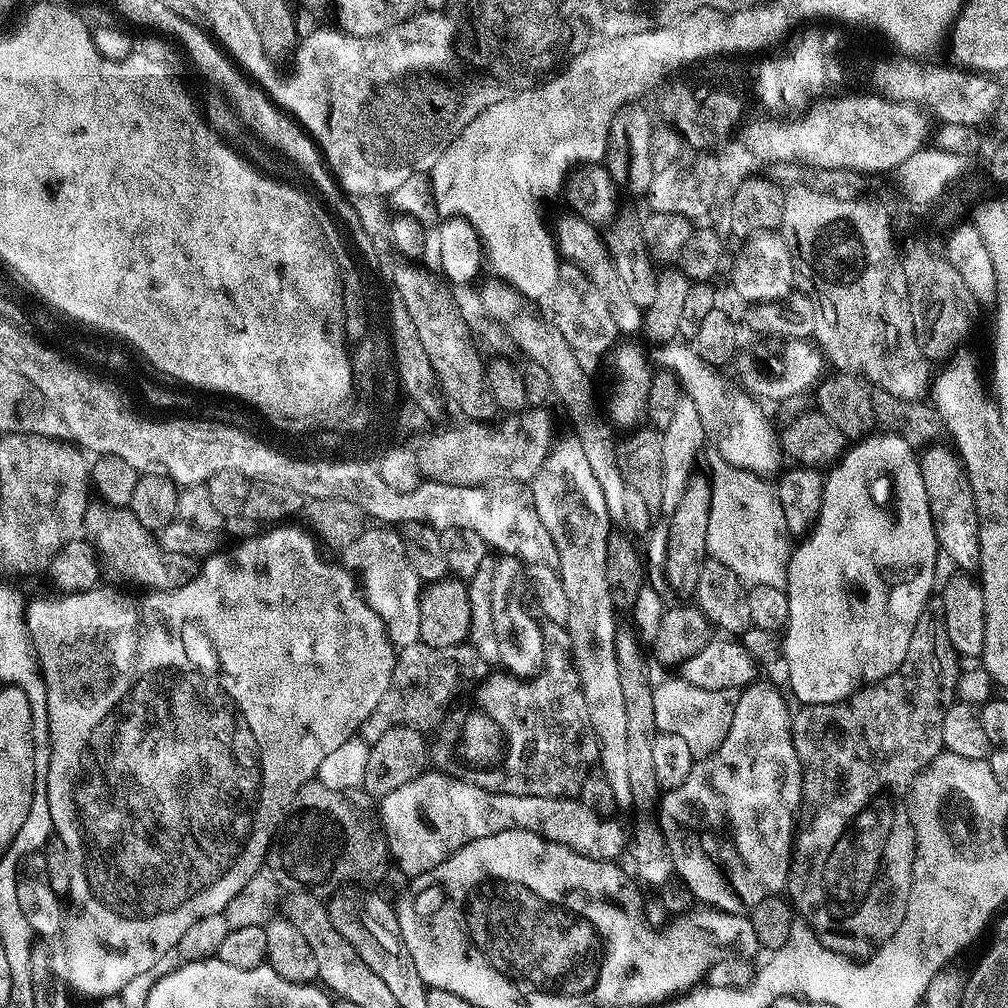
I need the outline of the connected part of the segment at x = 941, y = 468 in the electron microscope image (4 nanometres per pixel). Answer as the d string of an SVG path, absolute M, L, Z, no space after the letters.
M940 443L927 445L918 456L922 486L926 486L926 502L930 506L930 518L936 535L936 547L941 553L950 556L956 570L972 574L980 566L980 535L974 490L960 457L947 443Z

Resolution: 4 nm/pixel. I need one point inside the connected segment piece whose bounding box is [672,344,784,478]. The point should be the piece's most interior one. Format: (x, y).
(732, 421)

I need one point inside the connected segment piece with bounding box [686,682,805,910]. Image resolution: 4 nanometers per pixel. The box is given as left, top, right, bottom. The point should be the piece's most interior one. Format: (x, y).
(753, 780)

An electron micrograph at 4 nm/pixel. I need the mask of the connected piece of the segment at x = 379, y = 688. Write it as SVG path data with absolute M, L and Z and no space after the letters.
M284 522L284 523L281 523L281 524L280 524L280 525L279 525L279 526L272 526L272 527L269 527L269 528L268 528L268 529L267 529L267 530L260 530L260 531L257 531L257 532L260 532L260 533L258 533L258 534L257 534L257 536L252 536L252 537L250 537L250 538L249 538L249 540L244 540L244 541L242 541L242 542L241 542L241 544L240 544L240 545L238 545L238 546L237 546L237 548L236 548L236 549L234 549L234 550L233 550L233 552L232 552L232 556L222 556L222 554L215 554L215 555L211 555L211 556L209 556L209 557L208 557L208 558L207 558L207 559L205 559L205 560L204 560L204 561L203 561L203 563L201 563L201 564L200 564L200 565L199 565L199 568L198 568L198 571L197 571L197 573L196 573L196 576L195 576L195 577L194 577L194 579L193 579L193 580L192 580L192 581L191 581L191 582L190 582L190 583L188 583L188 584L184 584L184 585L183 585L183 587L181 587L181 588L173 588L173 589L172 589L172 591L170 591L170 592L161 592L161 591L159 591L159 590L152 590L152 591L149 591L149 592L148 592L148 593L147 593L147 594L136 594L136 595L140 595L140 596L127 596L127 594L126 594L126 593L124 593L124 592L115 592L115 590L114 590L114 589L112 589L112 588L103 588L103 586L97 586L97 587L94 587L94 588L89 588L89 589L87 589L87 590L85 590L85 591L83 591L83 592L69 592L69 593L67 593L67 594L60 594L60 595L57 595L57 597L58 597L58 598L57 598L57 600L55 600L55 598L54 598L54 597L52 597L52 596L44 596L44 597L42 597L42 598L41 598L41 600L32 600L32 601L31 601L31 599L29 599L29 600L28 600L28 601L27 601L27 604L26 604L26 613L27 613L27 626L28 626L28 630L29 630L29 634L30 634L30 636L31 636L31 638L32 638L32 644L33 644L33 646L34 646L34 647L35 647L35 648L36 648L36 654L37 654L37 658L38 658L38 660L39 660L39 662L40 662L40 669L41 669L41 671L42 671L42 672L43 672L43 673L44 673L44 681L45 681L45 682L46 682L46 690L47 690L47 691L48 691L48 721L49 721L49 722L50 722L50 742L51 742L51 743L52 743L52 753L51 753L51 754L50 754L50 770L49 770L49 771L48 771L48 801L49 801L49 802L50 802L50 818L51 818L51 819L52 819L52 826L53 826L53 829L54 829L54 832L55 832L55 835L56 835L56 836L57 836L57 837L58 837L58 838L59 838L59 839L60 839L60 841L62 841L62 842L63 842L63 843L64 843L64 845L65 845L65 846L66 846L66 850L67 850L67 851L68 851L68 856L69 856L69 858L70 858L70 859L71 859L71 860L72 860L72 866L73 866L73 869L74 869L74 872L75 872L75 875L76 875L76 876L77 876L77 877L79 877L79 878L76 878L76 879L73 879L73 881L72 881L72 886L71 886L71 889L70 889L70 901L71 901L71 900L72 900L72 912L71 912L71 908L70 908L70 911L69 911L69 912L68 912L68 913L67 913L67 916L66 916L66 923L65 923L65 925L64 925L64 927L63 927L63 929L62 929L62 941L63 941L63 940L64 940L64 964L63 964L63 960L62 960L62 968L63 968L63 971L64 971L64 968L65 968L65 970L66 970L66 971L68 971L68 976L67 976L67 975L66 975L66 983L67 983L67 987L68 987L68 988L69 988L69 989L71 989L71 991L72 991L72 992L73 992L73 993L75 993L75 991L76 991L76 992L81 992L81 994L82 994L82 995L84 995L84 996L98 996L98 997L97 997L97 998L105 998L105 997L119 997L119 996L120 996L120 995L121 995L121 993L123 993L123 991L124 991L124 987L125 987L125 986L126 986L126 982L131 982L131 980L132 980L132 979L134 979L134 978L138 978L138 974L146 974L146 970L150 970L150 966L154 966L154 962L158 962L158 958L162 958L162 954L166 954L166 953L167 953L167 952L171 952L171 951L173 951L173 949L175 949L175 946L176 946L176 943L178 943L178 941L180 941L180 939L181 939L181 938L182 938L182 934L186 934L186 930L190 930L190 926L194 926L194 922L198 922L198 918L206 918L206 917L207 917L207 916L209 916L209 915L210 915L210 914L221 914L221 913L223 913L223 911L224 911L224 907L225 907L225 906L227 906L227 904L228 904L228 903L229 903L229 902L230 902L230 898L234 898L234 894L238 894L238 890L242 890L242 886L246 886L246 882L247 882L247 881L248 881L248 879L249 879L249 878L250 878L250 877L251 877L251 876L253 876L253 875L254 875L254 873L255 873L255 872L257 872L257 871L258 871L258 870L259 870L259 868L261 868L261 867L262 867L262 865L263 865L263 864L264 864L264 863L265 863L265 860L266 860L266 857L267 857L267 855L268 855L268 845L269 845L269 844L271 844L271 843L272 843L272 841L273 841L273 839L274 839L274 837L275 837L275 834L276 834L276 830L277 830L277 827L278 827L278 825L279 825L279 823L280 823L280 821L281 821L281 819L282 819L282 817L283 817L283 816L284 816L284 815L285 815L285 813L287 813L287 812L288 812L288 811L289 811L289 808L290 808L290 805L291 805L291 802L292 802L292 799L294 799L294 798L295 798L295 796L296 796L296 792L297 792L297 791L298 791L298 790L299 790L299 789L300 789L300 787L302 787L302 785L304 785L304 784L306 784L306 783L309 783L309 781L311 781L311 780L312 780L312 779L313 779L313 777L315 777L315 776L316 776L316 775L317 775L317 772L318 772L318 770L319 770L319 766L321 766L321 764L322 764L322 760L323 760L323 759L324 759L324 758L326 758L326 756L327 756L327 755L328 755L328 754L330 754L330 752L331 752L331 751L332 751L332 750L337 750L337 748L338 748L338 746L341 746L341 744L343 744L343 743L344 743L344 742L346 742L346 741L347 741L347 740L348 740L348 739L350 739L350 738L352 738L352 737L355 737L355 736L356 736L356 735L357 735L357 733L359 733L359 732L360 732L360 730L359 730L359 728L360 728L360 727L362 727L362 726L363 726L363 724L364 724L364 723L366 723L366 722L367 722L367 720L368 720L368 719L370 719L370 718L371 718L371 716L372 716L372 715L374 715L374 714L375 714L375 712L376 712L376 707L378 707L378 706L379 706L379 704L380 704L380 703L382 703L382 702L383 702L383 700L384 700L384 703L385 703L385 700L386 700L386 697L387 697L387 696L388 696L388 695L389 695L389 692L390 692L390 689L391 689L391 686L392 686L392 675L393 675L393 674L394 674L394 670L395 670L395 669L396 669L396 654L397 654L397 649L396 649L396 648L395 648L395 647L394 647L394 645L393 645L393 643L392 643L392 641L391 641L391 640L389 640L389 639L388 639L388 632L387 632L387 630L386 630L386 628L385 628L385 625L384 625L384 623L383 623L383 621L381 621L381 620L380 620L380 616L379 616L379 614L378 614L378 613L375 613L375 612L374 612L374 610L372 610L372 609L371 609L371 606L369 606L369 605L368 605L368 604L367 604L367 602L366 602L366 600L365 600L365 599L364 599L364 597L363 597L363 595L362 595L362 592L361 592L361 589L360 589L360 588L359 588L359 587L358 587L358 584L357 584L357 581L356 581L356 584L355 584L355 582L354 582L354 581L352 581L352 576L353 576L353 573L352 573L352 572L351 572L351 571L349 571L349 569L348 569L348 568L346 568L346 567L344 567L344 566L341 566L341 565L340 565L340 564L339 564L339 563L336 563L336 562L335 562L335 564L331 564L331 562L330 562L330 561L328 561L328 560L324 560L324 556L323 556L323 554L322 554L322 553L320 553L320 548L321 548L321 545L320 545L320 544L319 544L319 543L318 543L318 540L317 540L317 537L316 537L316 536L315 536L315 535L313 535L313 533L312 533L312 532L311 532L311 531L308 531L308 530L305 530L305 529L304 529L304 528L303 528L303 527L300 527L300 528L301 528L301 529L300 529L300 528L295 528L295 526L294 526L294 525L295 525L295 523L292 523L292 522Z

